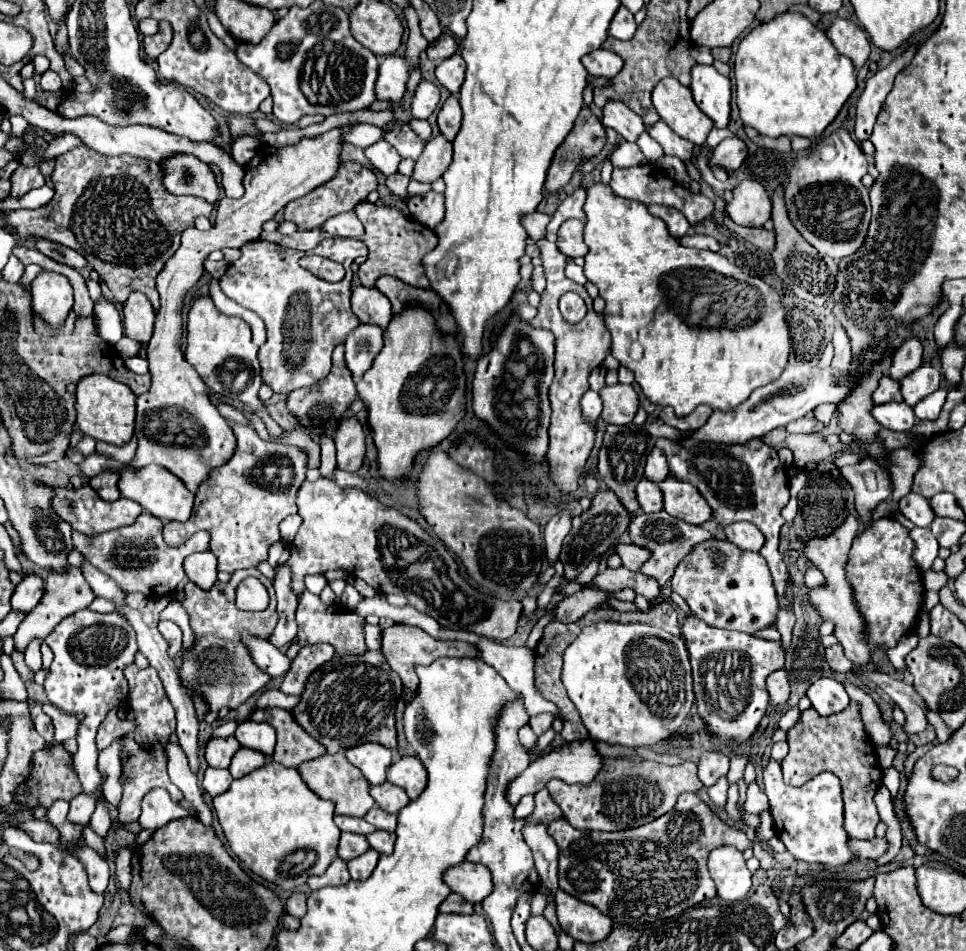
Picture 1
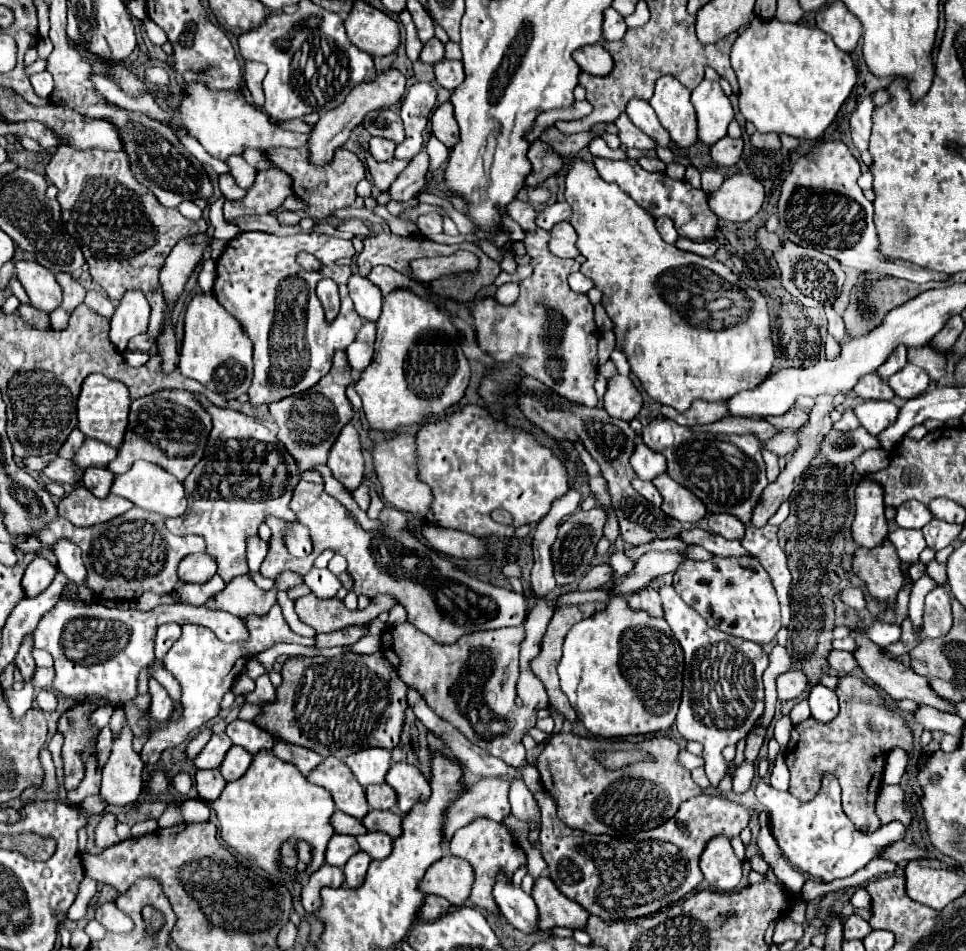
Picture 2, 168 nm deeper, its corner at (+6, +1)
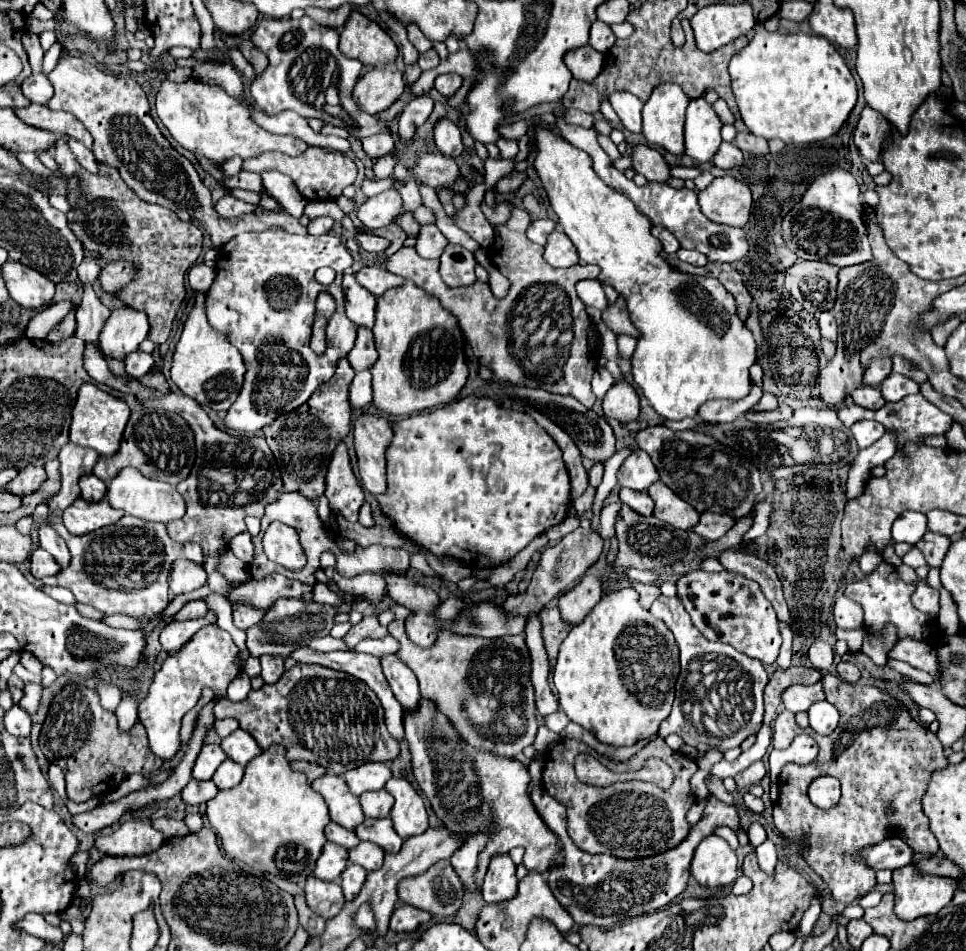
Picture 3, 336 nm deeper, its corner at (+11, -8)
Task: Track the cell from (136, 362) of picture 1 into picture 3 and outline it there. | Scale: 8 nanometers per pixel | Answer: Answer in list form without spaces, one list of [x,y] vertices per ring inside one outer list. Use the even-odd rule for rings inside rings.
[[[133,351],[133,353],[129,353],[129,355],[123,359],[123,363],[125,363],[127,375],[133,377],[133,379],[137,379],[137,377],[143,377],[145,373],[149,373],[155,361],[153,361],[153,357],[151,357],[149,353]]]

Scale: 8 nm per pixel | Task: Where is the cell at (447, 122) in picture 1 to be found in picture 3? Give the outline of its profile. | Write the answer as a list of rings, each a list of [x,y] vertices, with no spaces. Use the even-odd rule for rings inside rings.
[[[441,117],[435,127],[433,127],[433,137],[435,137],[435,145],[443,155],[449,157],[459,157],[465,149],[463,141],[461,141],[461,131],[459,127],[449,121],[447,117]]]

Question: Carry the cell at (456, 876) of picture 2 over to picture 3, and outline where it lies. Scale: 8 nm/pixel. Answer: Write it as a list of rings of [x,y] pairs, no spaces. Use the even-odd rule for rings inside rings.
[[[439,861],[429,871],[409,877],[397,887],[399,899],[439,917],[453,917],[463,903],[463,885],[449,861]]]

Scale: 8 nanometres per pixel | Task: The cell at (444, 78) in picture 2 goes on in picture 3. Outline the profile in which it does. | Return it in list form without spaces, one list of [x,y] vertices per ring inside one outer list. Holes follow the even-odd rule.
[[[447,73],[447,75],[439,75],[435,79],[435,89],[443,95],[443,97],[451,97],[459,91],[459,87],[463,85],[463,77],[457,73]]]

